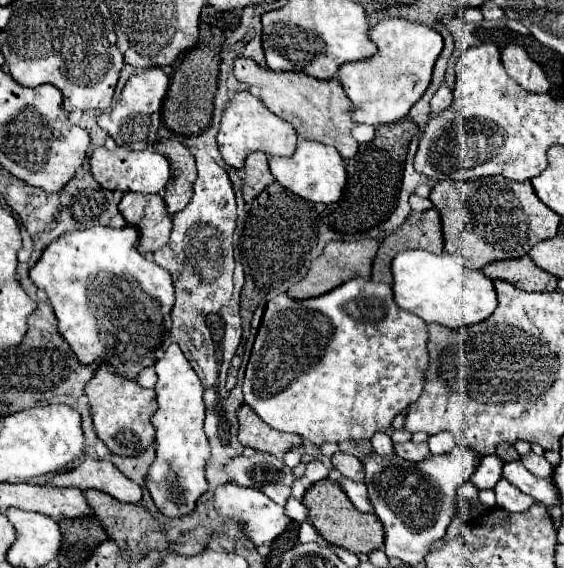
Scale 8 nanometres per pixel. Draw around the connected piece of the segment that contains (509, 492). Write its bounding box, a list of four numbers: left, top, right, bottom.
[495,481,535,513]

